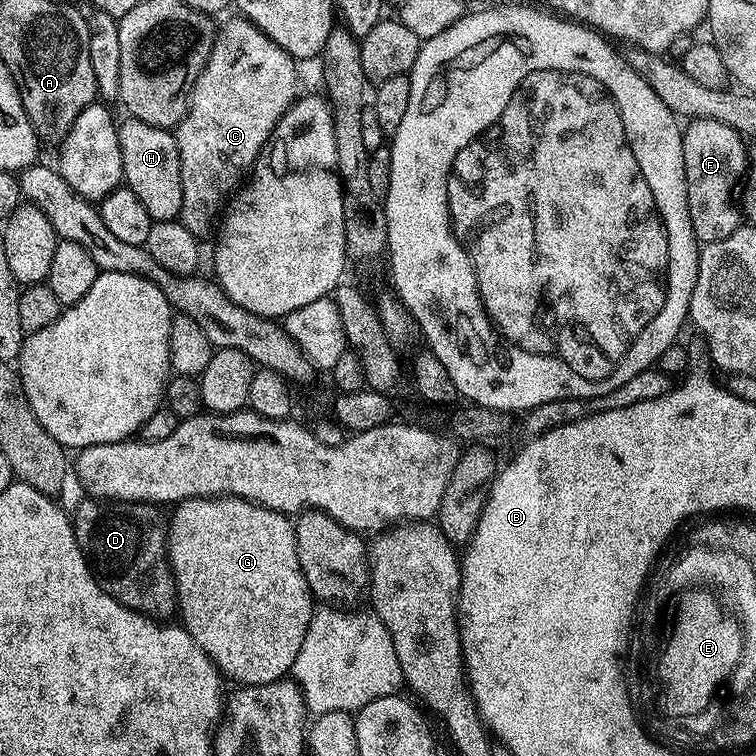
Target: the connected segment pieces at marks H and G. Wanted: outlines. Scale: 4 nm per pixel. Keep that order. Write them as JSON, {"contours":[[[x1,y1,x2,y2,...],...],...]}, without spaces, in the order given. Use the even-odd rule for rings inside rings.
{"contours":[[[131,118,121,119,118,127,118,142,124,167,123,183,130,190,134,190,134,194,138,194,152,221,177,219,182,210,185,191,175,135,169,129,150,126,146,122]],[[239,496,182,500,171,509,171,512,168,525,168,560,171,561,172,572,176,576,178,616,181,616,179,619,182,621,182,626,198,642,198,646,202,646,204,653,216,663,217,668,229,681,237,680,235,682,237,685,247,686,269,684,275,680,285,679,292,671,294,658,298,658,298,650,302,650,302,641,306,639,306,626,310,626,310,618,314,611,314,597,302,574,302,566,298,562,298,546,293,521,283,512,275,512,260,504,242,500]]]}

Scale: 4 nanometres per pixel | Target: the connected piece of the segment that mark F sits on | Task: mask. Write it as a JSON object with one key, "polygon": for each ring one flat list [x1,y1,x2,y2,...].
{"polygon":[[713,120,687,121,683,134,682,158,688,187,690,226,701,245,722,242,722,238,730,238,730,234,742,226,742,212,732,190,745,173,748,163,745,137,726,126,726,122]]}

